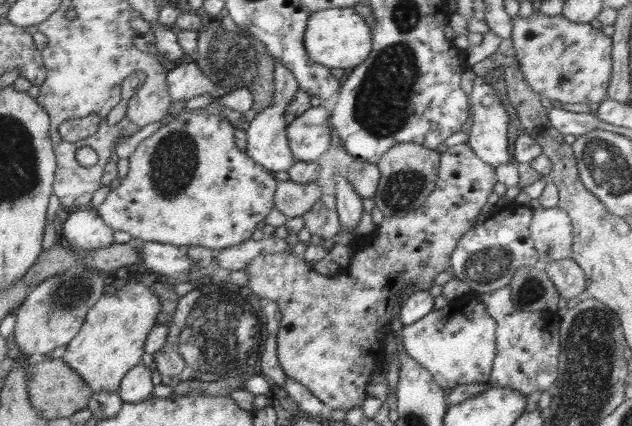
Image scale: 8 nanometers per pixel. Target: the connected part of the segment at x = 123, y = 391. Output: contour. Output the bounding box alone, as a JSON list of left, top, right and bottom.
[118,363,152,402]

